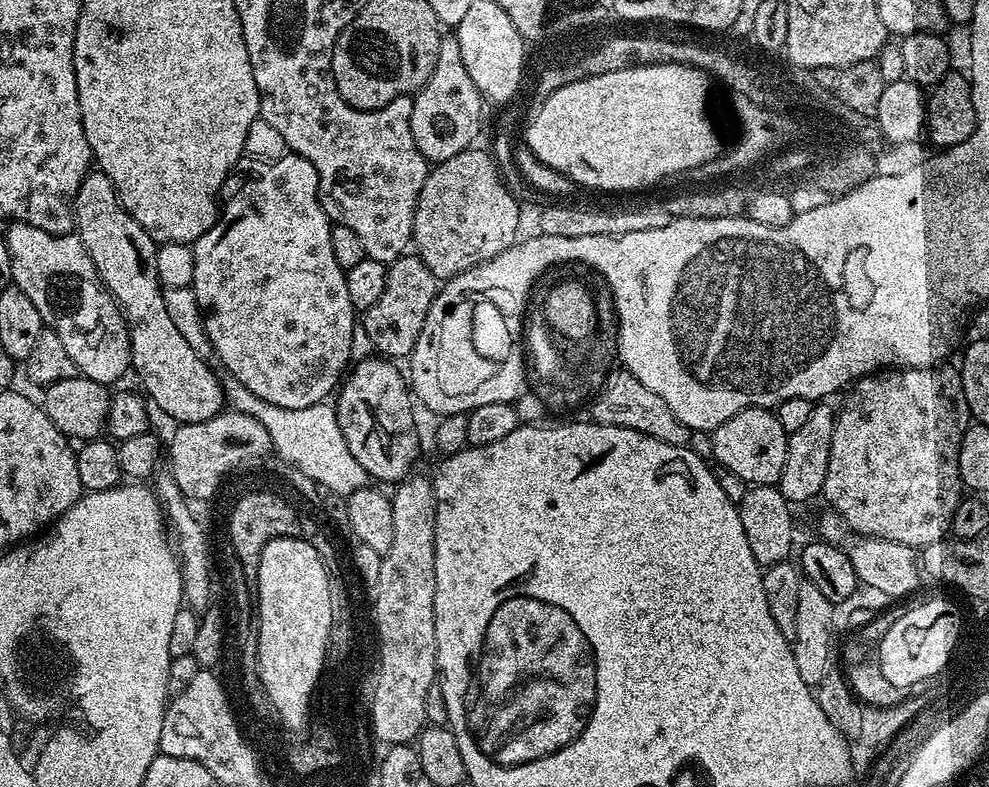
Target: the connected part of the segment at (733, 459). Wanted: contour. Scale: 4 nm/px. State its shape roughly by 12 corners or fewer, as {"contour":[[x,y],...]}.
{"contour":[[747,408],[710,434],[719,467],[779,485],[790,433]]}

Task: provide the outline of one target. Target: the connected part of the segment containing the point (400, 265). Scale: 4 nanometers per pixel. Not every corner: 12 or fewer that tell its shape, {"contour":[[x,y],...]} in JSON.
{"contour":[[415,254],[387,265],[362,314],[381,357],[408,358],[438,281]]}

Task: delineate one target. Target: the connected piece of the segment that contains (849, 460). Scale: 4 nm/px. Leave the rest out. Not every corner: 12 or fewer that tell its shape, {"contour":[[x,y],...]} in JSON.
{"contour":[[955,367],[851,385],[823,499],[923,550],[962,499]]}

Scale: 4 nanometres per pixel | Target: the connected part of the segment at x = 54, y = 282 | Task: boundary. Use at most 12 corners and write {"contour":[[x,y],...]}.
{"contour":[[7,227],[12,284],[112,386],[128,324],[75,234]]}

